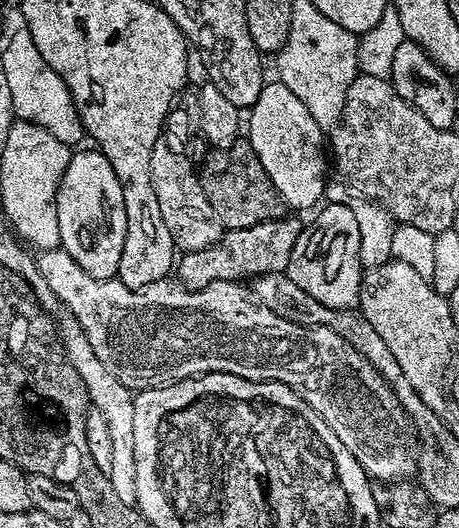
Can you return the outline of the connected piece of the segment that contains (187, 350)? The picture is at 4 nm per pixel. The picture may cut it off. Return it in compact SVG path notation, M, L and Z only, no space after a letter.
M62 249L38 252L35 264L41 277L45 277L49 289L53 289L53 293L65 308L66 314L73 316L81 325L81 329L85 333L89 345L93 347L93 353L97 353L101 365L105 365L105 369L109 369L109 373L113 373L113 377L117 377L117 381L121 381L121 385L131 388L132 392L148 391L151 387L166 387L169 383L176 383L182 379L193 379L197 375L208 375L209 373L229 373L242 379L254 379L261 383L284 383L318 413L321 421L325 421L325 425L329 425L329 429L333 429L333 433L337 433L337 441L341 441L341 445L345 445L345 449L349 449L349 453L353 453L353 457L357 457L361 469L372 480L380 479L377 481L383 485L392 484L396 481L410 480L416 474L416 460L413 458L413 452L417 447L417 439L413 434L412 423L394 395L394 389L357 349L349 345L345 338L333 333L333 330L323 327L302 327L277 313L273 313L273 309L269 309L269 305L261 305L254 290L242 282L234 283L218 279L216 283L205 285L200 291L192 291L191 288L183 286L182 283L166 278L153 285L145 285L140 291L135 291L132 287L126 287L118 277L114 279L89 277L89 273L85 273L85 269L81 269L81 265L77 265L77 261L73 261L73 257L69 257L69 253Z

